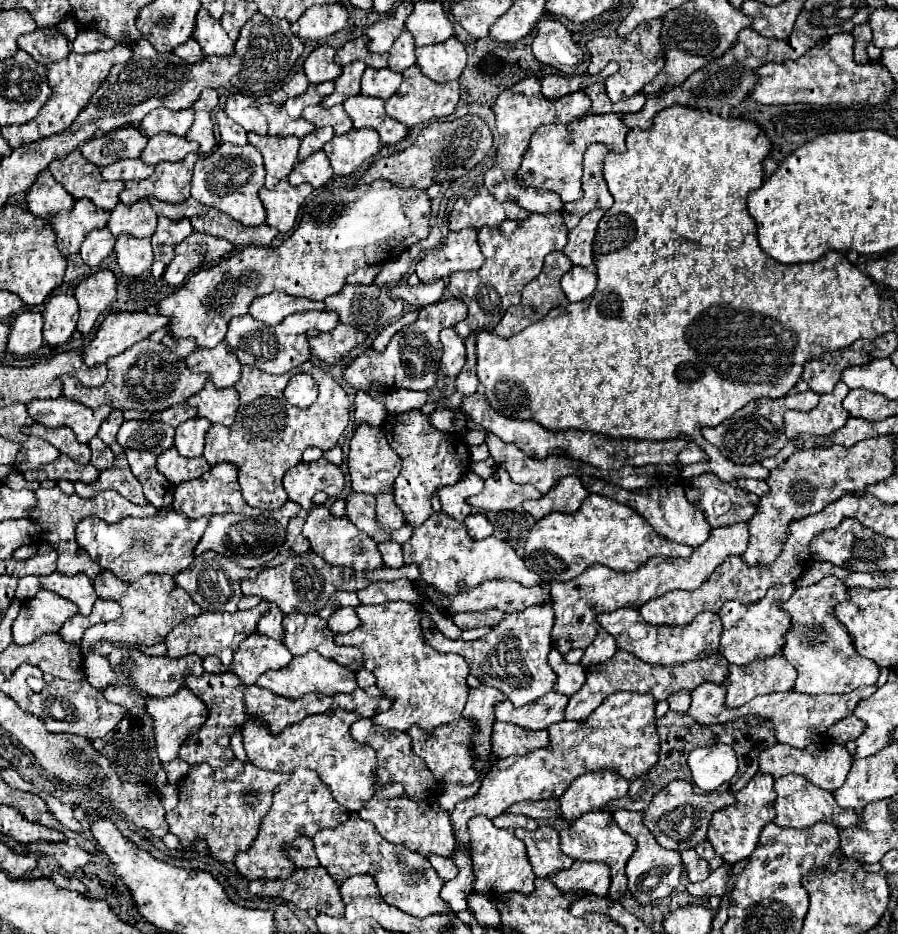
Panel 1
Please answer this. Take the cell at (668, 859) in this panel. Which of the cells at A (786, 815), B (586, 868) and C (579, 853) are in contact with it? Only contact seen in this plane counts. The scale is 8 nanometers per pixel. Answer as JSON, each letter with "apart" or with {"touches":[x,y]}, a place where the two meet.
{"A":"apart","B":"apart","C":{"touches":[632,852]}}

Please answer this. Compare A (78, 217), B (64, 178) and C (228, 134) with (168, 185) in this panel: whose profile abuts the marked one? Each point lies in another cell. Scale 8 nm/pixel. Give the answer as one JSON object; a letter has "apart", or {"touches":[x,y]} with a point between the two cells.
{"A":"apart","B":{"touches":[120,192]},"C":"apart"}

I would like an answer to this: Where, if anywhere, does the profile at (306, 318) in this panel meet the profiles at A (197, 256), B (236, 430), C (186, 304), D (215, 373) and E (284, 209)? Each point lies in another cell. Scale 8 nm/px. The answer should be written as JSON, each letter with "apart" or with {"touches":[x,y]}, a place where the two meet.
{"A":"apart","B":{"touches":[274,374]},"C":{"touches":[229,323]},"D":{"touches":[231,352]},"E":"apart"}

